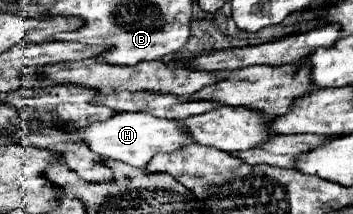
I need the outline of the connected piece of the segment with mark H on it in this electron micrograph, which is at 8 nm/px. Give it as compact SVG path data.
M121 112L111 116L105 122L93 122L79 130L81 142L85 142L95 154L103 158L113 158L119 162L125 162L129 166L145 168L147 162L157 152L173 152L183 148L187 142L191 142L189 134L179 126L177 120L165 120L155 118L145 112Z

